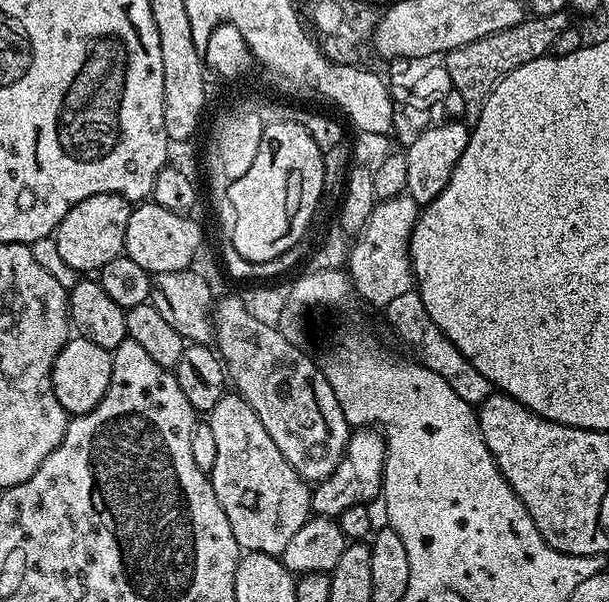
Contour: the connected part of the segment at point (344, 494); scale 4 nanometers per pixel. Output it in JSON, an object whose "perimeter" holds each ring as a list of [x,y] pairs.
{"perimeter":[[[358,429],[346,442],[346,454],[334,472],[313,488],[310,496],[311,508],[319,515],[337,517],[344,509],[357,503],[369,504],[382,493],[382,470],[386,464],[386,441],[377,430]]]}

